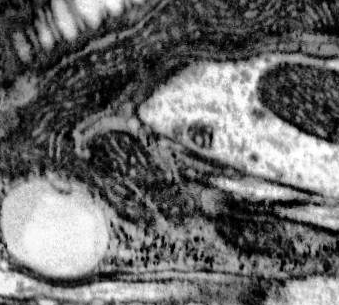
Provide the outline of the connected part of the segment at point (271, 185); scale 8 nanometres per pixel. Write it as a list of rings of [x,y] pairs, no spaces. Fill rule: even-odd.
[[[184,171],[184,175],[188,179],[202,181],[210,187],[216,187],[216,189],[232,195],[234,199],[248,201],[248,203],[270,203],[270,205],[300,203],[300,201],[318,203],[318,195],[314,195],[314,193],[294,189],[294,187],[288,187],[288,185],[282,185],[282,183],[276,183],[276,181],[258,179],[258,177],[238,177],[234,173],[202,177],[196,171]]]

